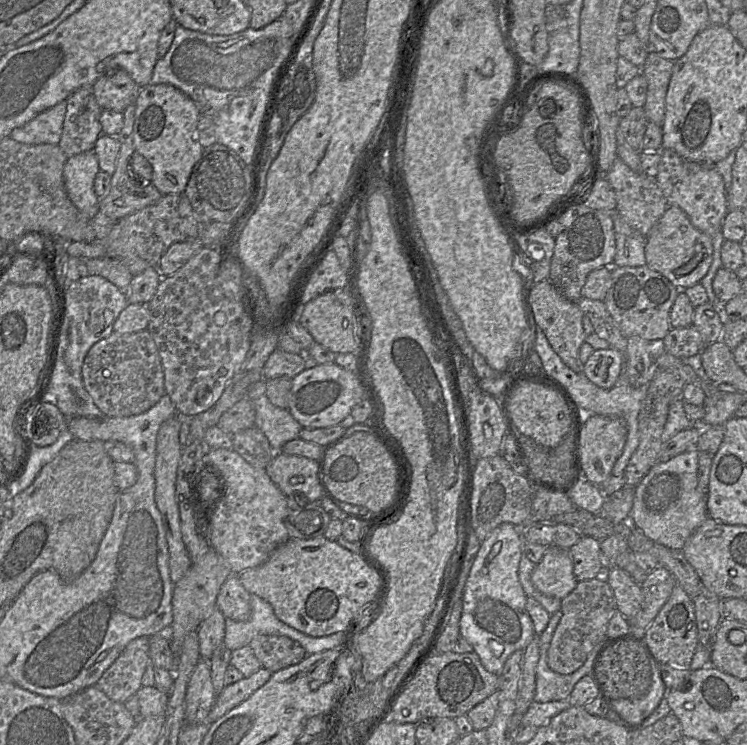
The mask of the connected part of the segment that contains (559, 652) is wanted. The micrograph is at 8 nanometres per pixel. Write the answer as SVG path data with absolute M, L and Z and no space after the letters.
M605 577L579 581L575 588L561 599L562 617L554 631L547 654L548 666L560 674L571 674L586 661L588 654L607 636L608 623L616 610L613 591Z

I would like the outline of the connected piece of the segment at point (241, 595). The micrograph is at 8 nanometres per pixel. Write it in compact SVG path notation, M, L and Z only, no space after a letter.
M231 574L222 584L216 599L218 608L225 618L246 621L251 617L251 593L249 593L236 574Z

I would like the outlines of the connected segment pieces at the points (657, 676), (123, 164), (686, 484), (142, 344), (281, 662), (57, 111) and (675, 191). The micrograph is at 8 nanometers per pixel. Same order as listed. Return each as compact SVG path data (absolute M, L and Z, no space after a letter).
M649 654L652 669L651 686L648 692L640 698L611 699L610 708L614 710L630 728L639 727L643 721L658 707L667 688L662 680L660 663Z
M132 103L123 111L123 127L116 136L120 142L120 151L116 160L115 172L112 174L111 189L107 196L99 200L99 211L114 221L119 221L125 216L155 204L163 196L152 183L142 182L130 173L130 157L135 152L133 142L135 110L136 105Z
M698 449L687 450L667 461L656 462L636 486L629 522L653 542L672 549L682 549L688 537L708 517L707 497L699 491L698 486L699 453Z
M147 329L129 334L113 331L109 337L96 342L84 359L82 377L94 403L108 417L144 413L166 394L160 355Z
M256 635L249 643L255 656L271 672L302 661L308 654L295 640L284 635Z
M64 100L55 106L41 112L25 125L15 128L10 137L23 144L55 144L61 139L67 101Z
M662 149L659 172L656 180L668 205L679 206L694 227L703 233L715 236L722 232L722 224L729 211L725 183L715 165L686 160L671 149Z

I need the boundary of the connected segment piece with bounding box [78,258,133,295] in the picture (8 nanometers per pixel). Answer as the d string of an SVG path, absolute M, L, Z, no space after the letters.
M79 258L81 276L99 275L114 284L124 295L127 293L133 275L119 260L112 258Z

